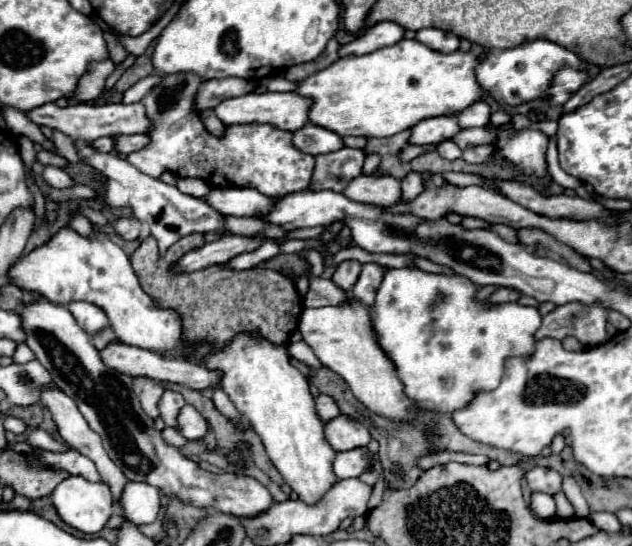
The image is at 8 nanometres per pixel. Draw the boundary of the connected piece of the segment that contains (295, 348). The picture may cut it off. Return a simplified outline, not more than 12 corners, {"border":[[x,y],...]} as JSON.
{"border":[[305,341],[287,347],[293,359],[309,367],[321,367]]}

